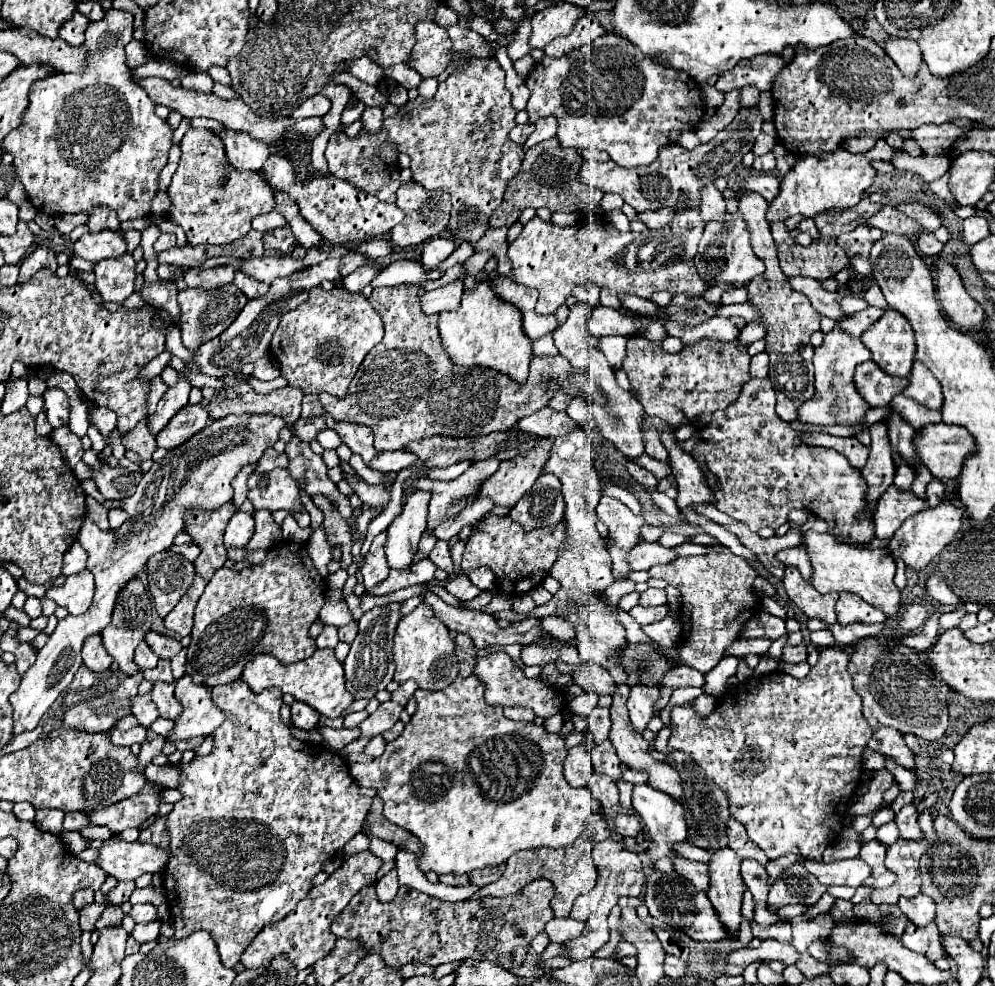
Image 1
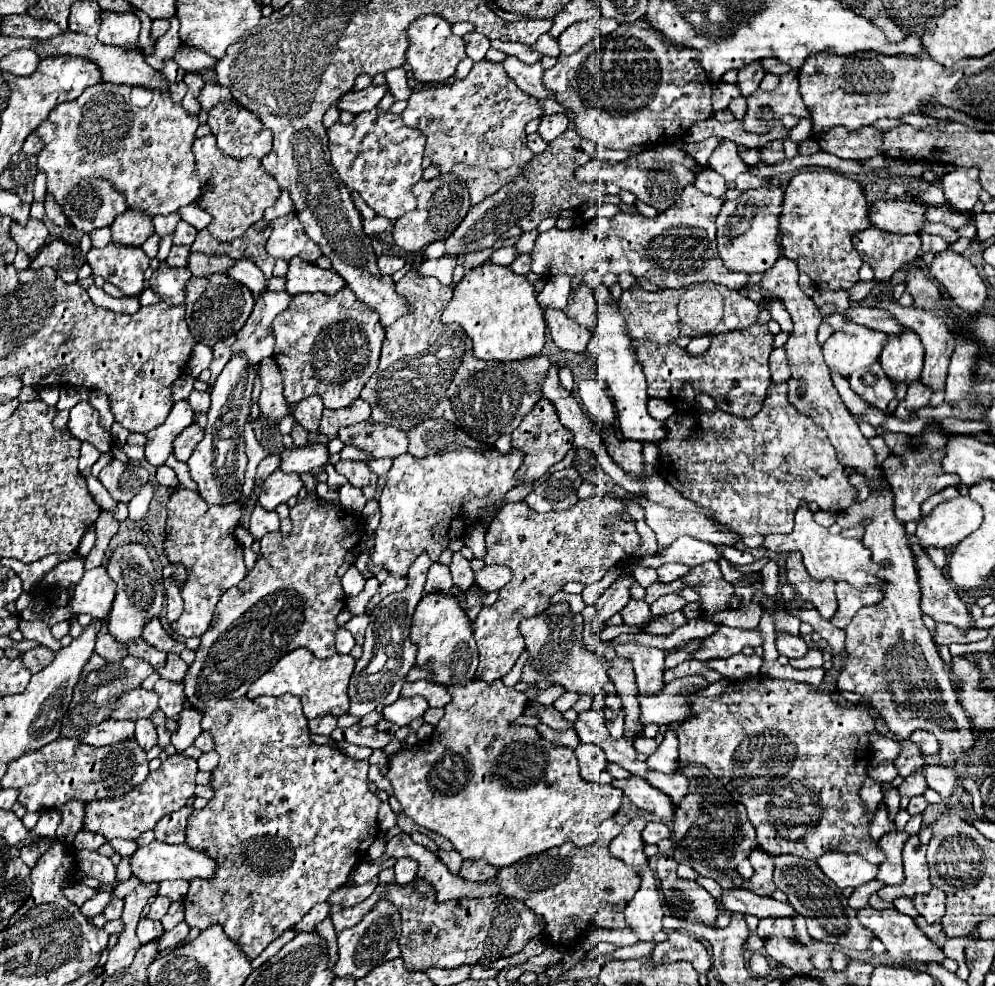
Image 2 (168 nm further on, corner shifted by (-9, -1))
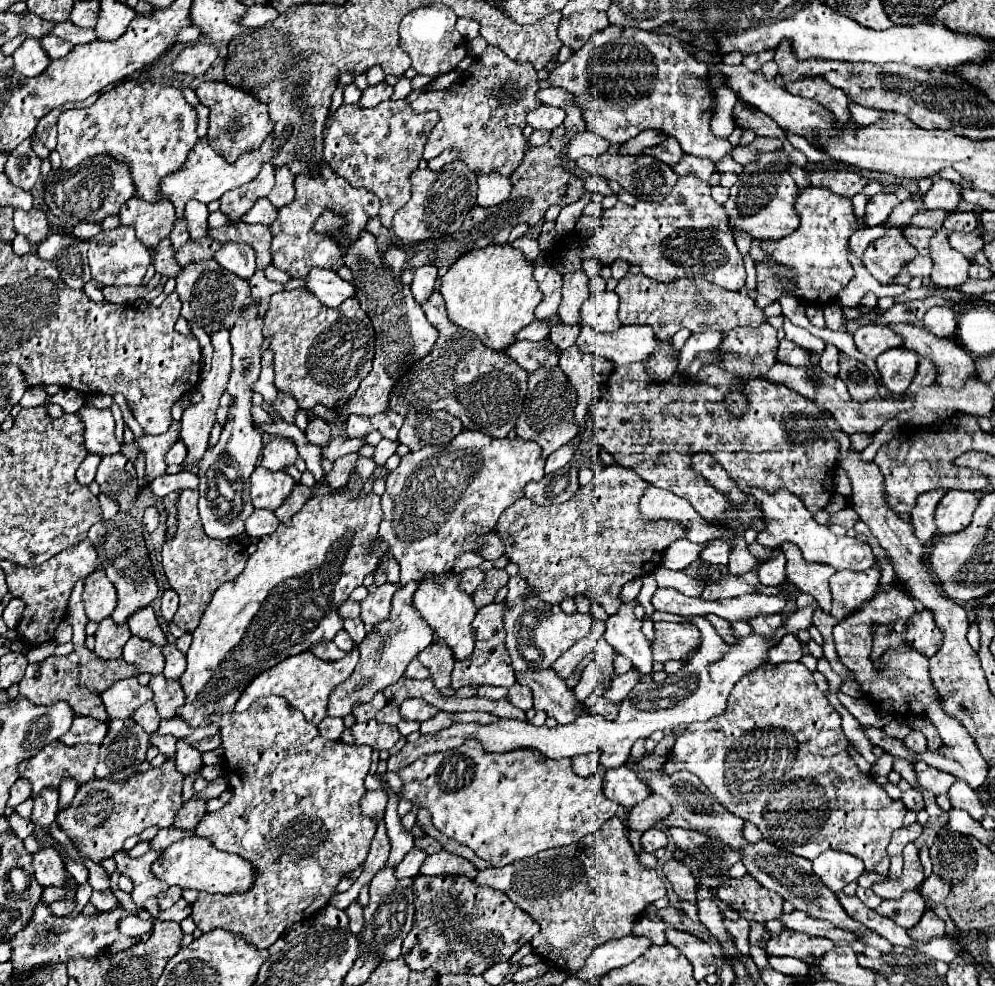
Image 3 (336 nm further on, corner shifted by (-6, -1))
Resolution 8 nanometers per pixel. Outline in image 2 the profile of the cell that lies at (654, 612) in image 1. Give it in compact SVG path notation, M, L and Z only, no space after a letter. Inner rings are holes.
M672 612L672 614L666 614L658 620L652 620L646 628L646 634L652 634L652 636L666 636L666 634L672 634L676 628L684 626L688 620L682 612Z

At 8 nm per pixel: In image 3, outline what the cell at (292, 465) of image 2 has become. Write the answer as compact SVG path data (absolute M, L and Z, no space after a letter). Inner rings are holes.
M335 438L331 440L327 446L321 448L321 456L323 460L337 460L349 452L357 452L363 446L361 438Z

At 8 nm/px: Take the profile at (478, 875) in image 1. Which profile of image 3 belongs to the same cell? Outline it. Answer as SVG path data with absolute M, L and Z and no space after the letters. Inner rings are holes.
M445 850L437 852L437 854L431 854L427 856L427 860L423 862L421 866L421 874L427 874L427 876L445 876L445 874L451 874L451 876L465 876L469 880L473 880L477 876L477 866L461 856L455 856L455 854L449 854Z

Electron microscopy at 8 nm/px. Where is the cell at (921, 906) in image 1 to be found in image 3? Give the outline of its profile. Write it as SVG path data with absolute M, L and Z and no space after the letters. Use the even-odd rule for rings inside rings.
M931 874L931 876L925 878L925 882L921 884L919 892L921 892L921 896L929 902L927 908L933 908L933 906L937 906L937 904L945 904L945 898L947 898L947 894L949 894L949 884L947 884L945 880L941 880L939 876L933 876L933 874Z

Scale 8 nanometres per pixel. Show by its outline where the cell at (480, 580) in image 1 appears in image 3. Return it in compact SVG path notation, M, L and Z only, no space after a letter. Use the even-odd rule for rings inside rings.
M513 576L507 582L507 614L505 614L505 632L507 632L507 650L511 654L511 666L515 674L549 670L553 662L567 652L577 640L581 640L591 628L591 614L565 614L559 604L549 604L537 596L523 598L529 594L529 586L519 576Z

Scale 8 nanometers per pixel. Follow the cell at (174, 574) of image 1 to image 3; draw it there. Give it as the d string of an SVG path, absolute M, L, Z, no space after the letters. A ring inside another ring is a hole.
M171 588L165 590L163 592L163 598L161 598L161 616L167 622L171 622L173 614L177 612L177 608L179 608L179 596L177 596L177 592L173 592Z

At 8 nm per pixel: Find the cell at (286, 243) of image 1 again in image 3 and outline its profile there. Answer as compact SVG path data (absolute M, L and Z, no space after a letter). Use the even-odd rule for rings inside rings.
M321 166L321 178L309 178L309 176L297 176L295 180L295 200L283 208L277 210L277 220L271 224L271 258L273 266L279 270L285 270L291 274L291 278L305 278L305 272L309 272L311 266L337 270L343 266L343 248L339 242L335 242L327 234L315 234L313 222L323 212L323 208L331 208L347 218L345 230L351 238L351 242L357 238L357 234L365 228L365 222L379 212L379 200L367 190L353 188L347 180L341 180L329 166Z

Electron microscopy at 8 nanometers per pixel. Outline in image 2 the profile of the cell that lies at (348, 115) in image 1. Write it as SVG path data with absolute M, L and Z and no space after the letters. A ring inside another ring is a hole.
M380 84L380 86L368 86L360 92L348 92L340 98L340 104L338 108L340 110L348 110L352 114L360 114L360 112L368 112L372 108L378 106L378 102L382 100L382 96L388 92L388 86L386 84Z

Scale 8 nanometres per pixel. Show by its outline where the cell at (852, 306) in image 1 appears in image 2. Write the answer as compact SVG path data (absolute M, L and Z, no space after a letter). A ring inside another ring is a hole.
M882 300L878 302L878 308L890 312L892 316L896 316L896 320L900 320L900 324L908 330L912 330L914 334L920 336L924 350L926 350L926 358L924 358L924 370L920 380L930 386L932 390L942 390L944 382L946 382L946 372L948 372L948 360L952 356L952 344L954 344L954 332L948 328L948 324L944 324L944 320L940 320L940 316L936 316L936 312L924 312L918 308L902 308L900 304L896 304L894 300Z

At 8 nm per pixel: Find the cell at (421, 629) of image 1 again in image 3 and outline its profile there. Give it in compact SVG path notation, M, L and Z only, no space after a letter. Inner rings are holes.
M453 574L445 584L435 584L435 582L421 582L415 596L413 596L413 606L415 610L421 614L421 618L433 628L437 642L445 644L451 648L455 660L467 660L473 654L475 642L473 642L473 630L471 630L471 622L473 616L477 612L473 598L465 592L461 592L457 588L457 576Z

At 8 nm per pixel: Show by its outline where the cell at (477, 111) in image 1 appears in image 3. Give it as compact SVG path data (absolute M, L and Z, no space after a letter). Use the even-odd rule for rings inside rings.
M487 46L447 90L425 92L411 102L413 112L435 110L439 114L439 122L425 144L423 158L431 160L443 150L459 150L459 160L475 174L499 172L501 176L511 176L527 148L523 136L523 128L527 126L525 116L541 104L535 98L539 90L537 82L537 72L531 64L509 60L501 48Z

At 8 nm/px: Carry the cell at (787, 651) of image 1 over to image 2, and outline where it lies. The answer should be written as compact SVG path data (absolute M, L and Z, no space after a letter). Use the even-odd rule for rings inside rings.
M788 632L776 634L776 650L786 658L802 658L808 650L806 642L800 636L792 636Z

